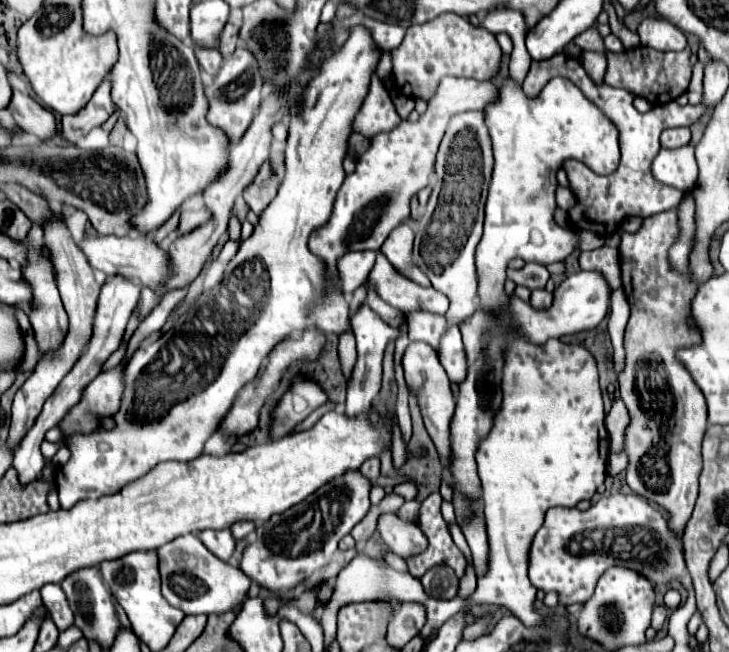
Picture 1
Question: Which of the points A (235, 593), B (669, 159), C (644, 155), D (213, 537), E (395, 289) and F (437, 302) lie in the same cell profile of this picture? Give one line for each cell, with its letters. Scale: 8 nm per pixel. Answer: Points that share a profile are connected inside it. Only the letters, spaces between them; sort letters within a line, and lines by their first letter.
A
B
C
D
E F

